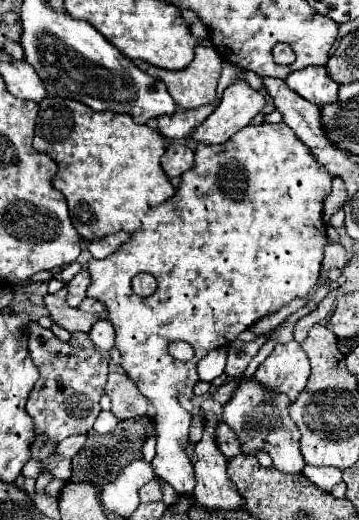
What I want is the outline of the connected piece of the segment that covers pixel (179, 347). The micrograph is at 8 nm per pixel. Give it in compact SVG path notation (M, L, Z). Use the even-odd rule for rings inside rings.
M174 341L174 343L170 343L170 355L178 361L188 361L194 357L194 349L192 349L192 345L188 345L184 341Z

